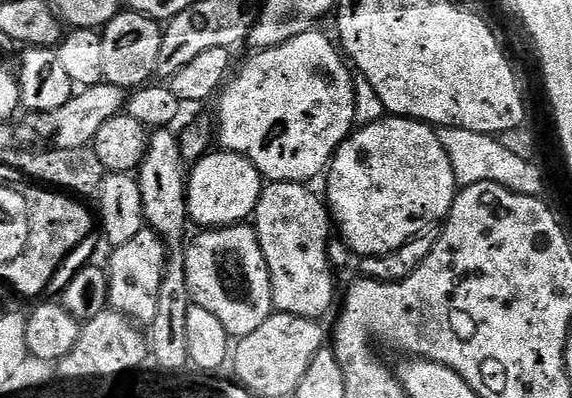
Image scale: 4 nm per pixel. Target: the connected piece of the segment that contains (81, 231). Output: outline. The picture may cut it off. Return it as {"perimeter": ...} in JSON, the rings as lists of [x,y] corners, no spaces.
{"perimeter":[[[27,184],[21,190],[27,211],[29,212],[29,240],[25,244],[25,248],[19,255],[27,258],[23,264],[31,264],[35,258],[39,258],[41,264],[51,264],[51,270],[58,275],[63,270],[63,261],[86,240],[91,234],[91,218],[93,222],[93,214],[86,210],[82,201],[76,200],[74,197],[68,196],[63,192],[56,192],[51,188],[44,188],[39,184]]]}

